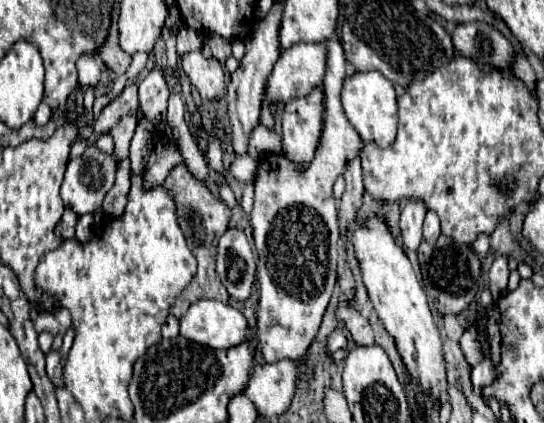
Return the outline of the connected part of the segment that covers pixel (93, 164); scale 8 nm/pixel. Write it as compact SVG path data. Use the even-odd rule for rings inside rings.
M97 146L95 154L85 152L83 156L73 158L67 166L61 186L61 198L65 206L79 216L95 212L97 208L101 208L105 194L115 184L115 174L115 158L101 152Z

